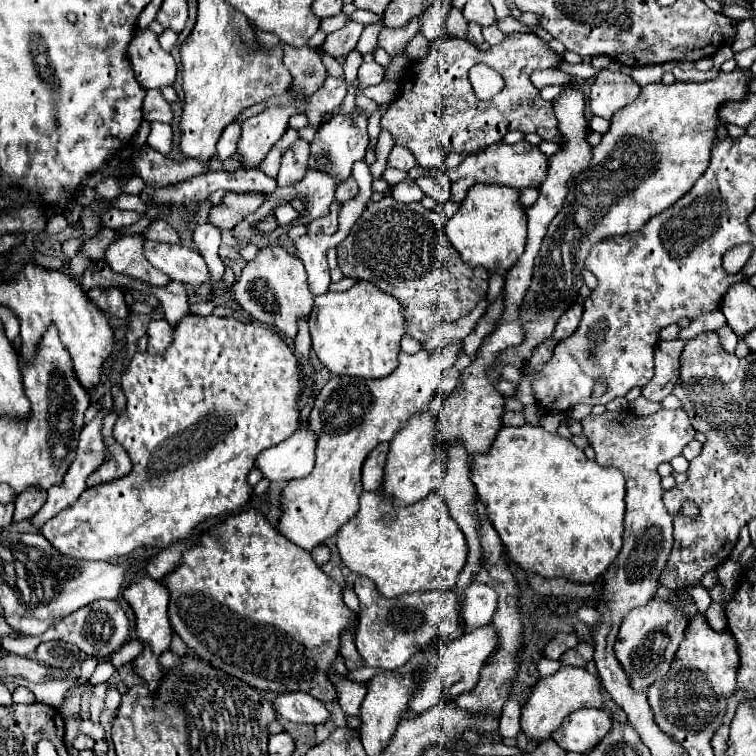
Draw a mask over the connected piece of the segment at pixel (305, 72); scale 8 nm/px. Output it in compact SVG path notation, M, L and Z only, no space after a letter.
M285 45L285 55L283 63L293 75L293 87L297 91L303 91L305 95L313 95L319 87L323 87L327 79L327 69L321 63L321 57L315 49L311 47L287 47Z

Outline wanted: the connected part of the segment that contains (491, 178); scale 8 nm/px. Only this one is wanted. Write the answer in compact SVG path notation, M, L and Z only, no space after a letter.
M519 141L515 145L495 143L475 155L469 155L455 169L447 169L447 175L451 179L451 199L455 203L463 203L467 189L473 187L475 183L497 183L497 185L513 187L517 191L527 187L539 189L539 185L547 177L547 157L539 151L539 147L533 147L527 141Z

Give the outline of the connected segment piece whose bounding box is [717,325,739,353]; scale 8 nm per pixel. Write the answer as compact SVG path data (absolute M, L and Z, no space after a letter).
M721 327L721 329L717 329L717 333L719 333L719 339L721 339L721 345L723 345L723 349L725 351L729 351L729 353L733 353L735 351L735 345L737 345L737 341L739 341L739 337L731 331L731 327Z

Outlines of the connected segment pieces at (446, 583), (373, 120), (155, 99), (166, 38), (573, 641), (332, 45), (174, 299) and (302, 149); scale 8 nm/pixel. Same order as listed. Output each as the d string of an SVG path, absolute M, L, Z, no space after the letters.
M363 491L359 513L337 533L337 549L353 573L373 579L381 595L389 599L403 593L453 589L467 561L465 535L437 493L407 507L395 507L379 491Z
M377 109L371 117L369 117L369 139L371 139L371 143L369 143L369 147L375 147L375 143L377 143L377 137L379 137L379 133L381 133L381 125L379 125L379 119L381 119L381 109Z
M159 89L147 91L145 103L143 103L143 115L145 115L145 121L161 121L169 125L173 123L173 109Z
M165 29L165 31L159 35L159 43L161 43L161 47L163 47L165 51L171 51L171 49L175 47L175 43L177 43L177 37L179 37L177 31Z
M559 633L559 635L555 635L555 637L549 641L549 645L545 647L543 655L545 655L547 659L559 659L569 647L575 647L577 643L579 643L579 639L577 639L575 633Z
M349 21L343 29L329 33L327 39L325 39L325 43L319 47L319 51L331 55L333 59L347 57L355 49L355 45L357 45L357 41L361 37L361 31L363 31L361 23Z
M171 281L165 287L159 287L159 301L163 307L164 318L175 326L179 323L179 319L183 319L183 315L189 313L187 309L187 291L183 283L175 283Z
M301 139L283 155L281 169L277 175L279 187L287 187L287 185L293 185L299 179L303 179L303 175L309 169L307 161L309 161L309 143Z

